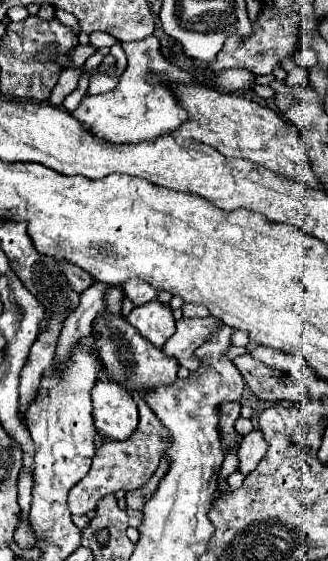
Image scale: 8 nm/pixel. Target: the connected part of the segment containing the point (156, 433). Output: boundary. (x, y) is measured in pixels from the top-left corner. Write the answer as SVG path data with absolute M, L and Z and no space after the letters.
M136 399L138 411L140 411L140 423L136 431L126 441L116 441L102 435L102 445L96 449L92 467L84 479L80 479L68 495L68 507L72 513L88 513L96 507L100 497L116 493L116 491L132 491L142 487L158 469L158 463L166 449L170 447L170 433L162 427L162 423L154 417L152 409L146 405L146 401Z

